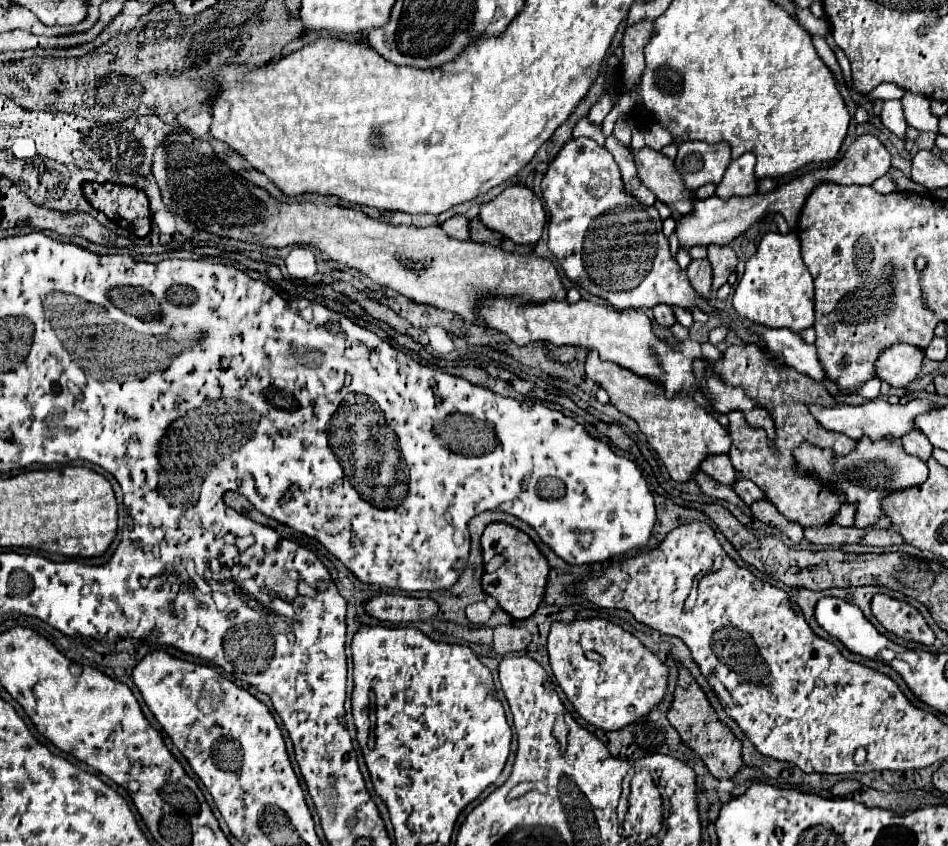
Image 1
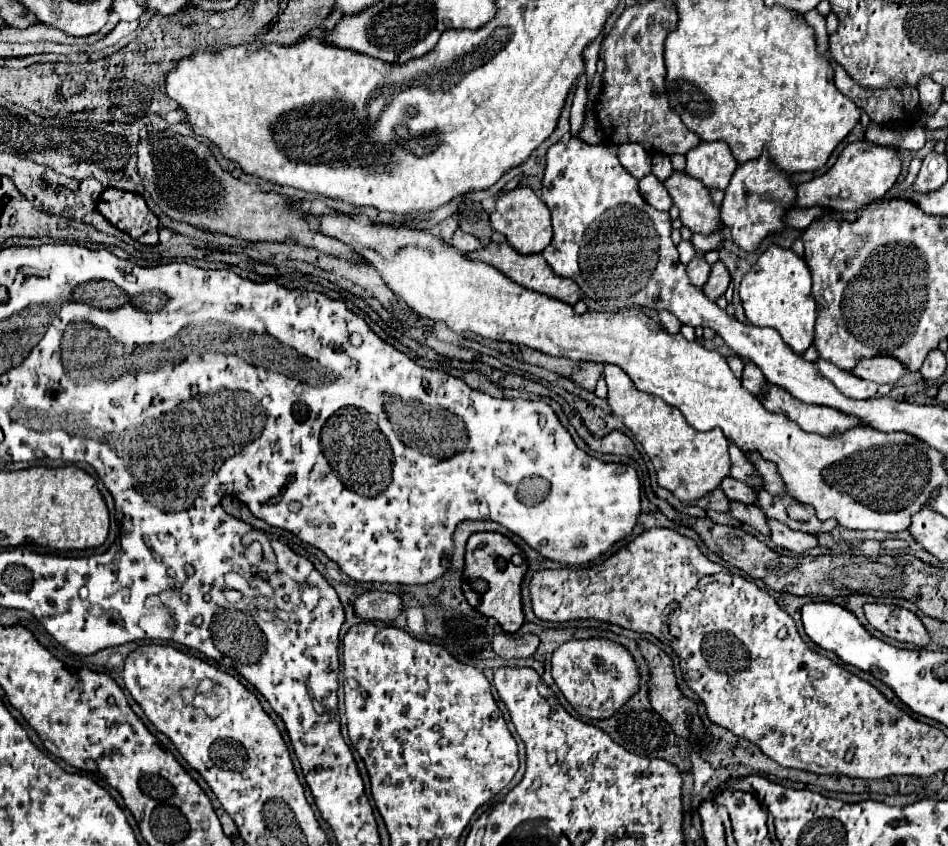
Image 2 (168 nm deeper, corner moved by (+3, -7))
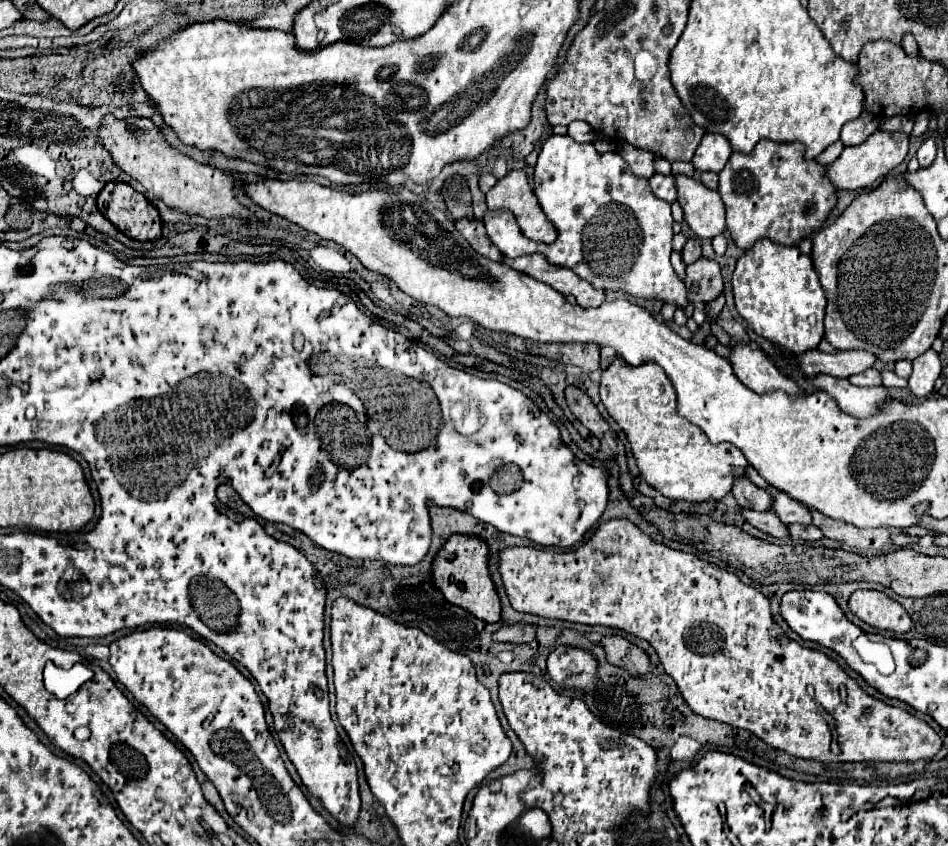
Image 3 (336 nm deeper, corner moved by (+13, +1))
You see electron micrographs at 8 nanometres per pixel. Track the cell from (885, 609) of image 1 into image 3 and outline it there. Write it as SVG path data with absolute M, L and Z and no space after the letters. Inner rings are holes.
M877 590L853 592L849 598L849 608L857 618L881 630L893 630L897 634L903 634L909 632L913 626L905 608L901 608L899 602Z

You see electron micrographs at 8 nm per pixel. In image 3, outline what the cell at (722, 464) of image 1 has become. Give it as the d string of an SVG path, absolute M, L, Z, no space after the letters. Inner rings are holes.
M745 476L741 480L737 480L737 484L733 484L733 492L731 492L737 500L737 504L741 508L751 508L751 510L769 510L773 498L769 496L767 490L757 488L755 484L751 484Z

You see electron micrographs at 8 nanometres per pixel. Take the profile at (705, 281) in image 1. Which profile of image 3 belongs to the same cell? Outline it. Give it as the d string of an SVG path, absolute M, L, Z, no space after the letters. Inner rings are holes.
M689 238L687 244L681 250L681 256L683 256L685 266L697 262L701 258L701 242L699 242L699 238Z

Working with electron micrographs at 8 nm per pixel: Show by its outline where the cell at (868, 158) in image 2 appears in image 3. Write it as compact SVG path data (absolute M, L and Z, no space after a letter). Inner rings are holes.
M873 132L863 144L859 146L845 146L841 156L825 166L827 172L827 180L835 186L837 192L841 190L863 190L863 188L871 188L875 182L879 182L881 178L885 178L893 168L897 168L909 150L909 136L903 132Z

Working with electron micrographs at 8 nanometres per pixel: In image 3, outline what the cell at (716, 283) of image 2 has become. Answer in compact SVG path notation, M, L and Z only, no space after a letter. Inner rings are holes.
M699 258L695 264L687 266L685 286L687 286L687 296L693 304L715 300L723 290L719 264L709 258Z

